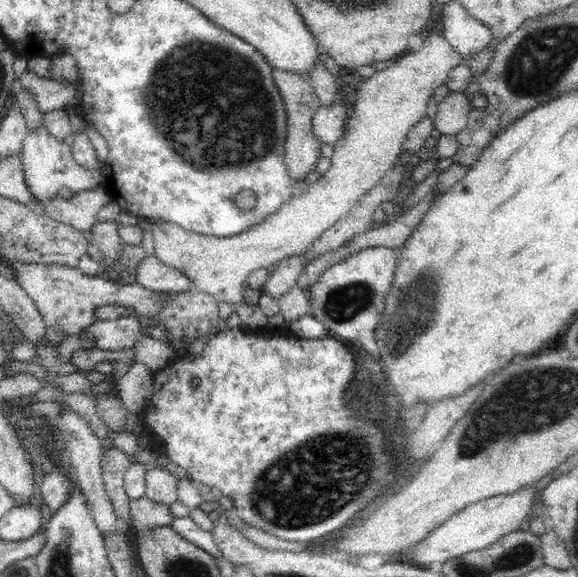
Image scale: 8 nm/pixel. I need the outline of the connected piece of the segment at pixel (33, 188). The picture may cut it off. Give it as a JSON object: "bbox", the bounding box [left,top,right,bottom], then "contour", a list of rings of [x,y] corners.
{"bbox":[20,126,102,206],"contour":[[[44,126],[26,134],[20,155],[26,187],[33,200],[42,203],[43,206],[44,203],[58,198],[59,191],[63,188],[74,194],[102,188],[102,171],[86,170],[78,165],[72,157],[71,147],[64,142],[56,141]]]}

